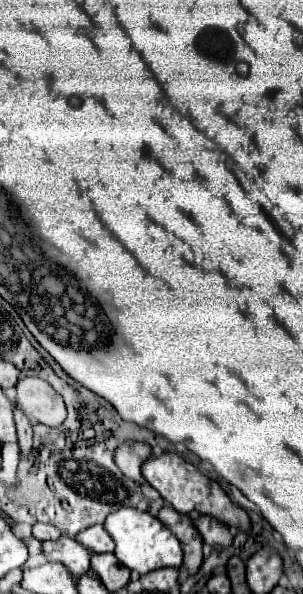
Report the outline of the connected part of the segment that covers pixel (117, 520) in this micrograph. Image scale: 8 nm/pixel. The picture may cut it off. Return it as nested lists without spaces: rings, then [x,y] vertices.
[[[120,508],[108,514],[104,528],[108,530],[110,538],[116,544],[114,556],[118,558],[118,562],[140,576],[148,574],[150,570],[166,568],[166,566],[180,568],[182,564],[182,548],[180,548],[178,538],[172,532],[164,530],[164,524],[148,512],[142,512],[138,508]]]

